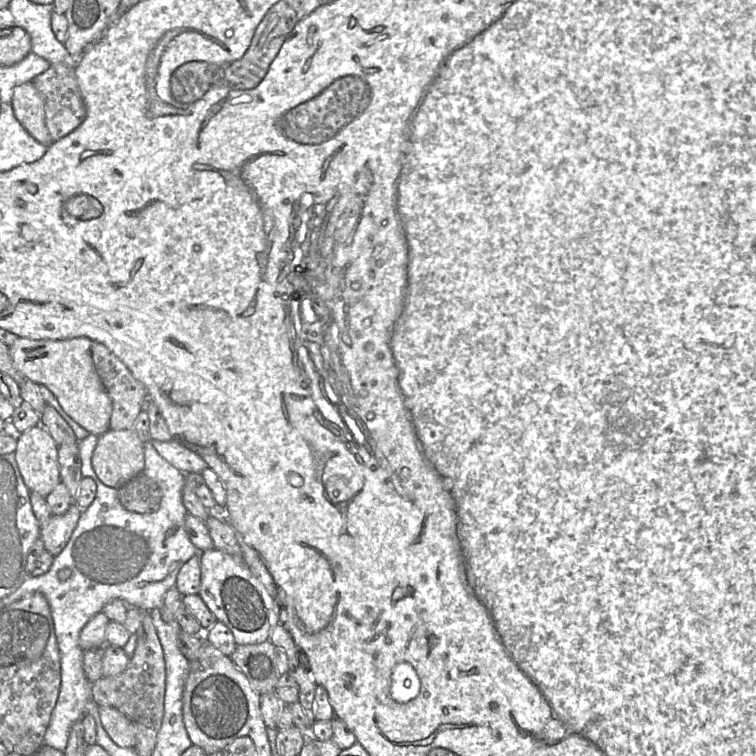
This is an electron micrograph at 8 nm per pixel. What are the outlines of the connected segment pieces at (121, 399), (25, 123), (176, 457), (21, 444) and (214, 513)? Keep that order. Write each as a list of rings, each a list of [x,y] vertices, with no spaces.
[[[91,343],[91,354],[97,373],[112,401],[110,430],[124,430],[134,427],[135,420],[146,405],[146,388],[138,381],[127,366],[104,344]]]
[[[31,82],[14,88],[12,105],[16,119],[36,141],[47,147],[55,142],[46,126],[44,99]]]
[[[175,440],[167,442],[150,441],[160,456],[183,474],[201,474],[204,469],[208,468],[207,463],[198,454]]]
[[[41,424],[17,435],[14,453],[20,474],[30,492],[46,498],[61,482],[58,446]]]
[[[225,508],[208,510],[210,516],[205,521],[214,548],[231,555],[237,562],[244,562],[241,548],[235,538],[233,527],[227,522]]]

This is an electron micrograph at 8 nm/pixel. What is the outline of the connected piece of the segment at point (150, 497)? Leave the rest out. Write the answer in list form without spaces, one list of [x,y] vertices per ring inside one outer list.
[[[140,473],[118,489],[118,496],[126,510],[151,514],[159,509],[162,494],[156,482]]]

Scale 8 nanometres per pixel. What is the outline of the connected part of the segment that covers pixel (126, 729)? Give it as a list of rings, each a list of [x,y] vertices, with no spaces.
[[[99,706],[101,724],[109,737],[121,747],[132,748],[136,740],[136,728],[125,715],[109,706]]]

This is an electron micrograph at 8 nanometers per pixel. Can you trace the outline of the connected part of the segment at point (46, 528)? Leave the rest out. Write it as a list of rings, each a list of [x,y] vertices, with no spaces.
[[[74,502],[66,513],[52,515],[49,521],[41,527],[40,537],[45,549],[54,557],[58,556],[68,544],[79,521],[82,509]]]

